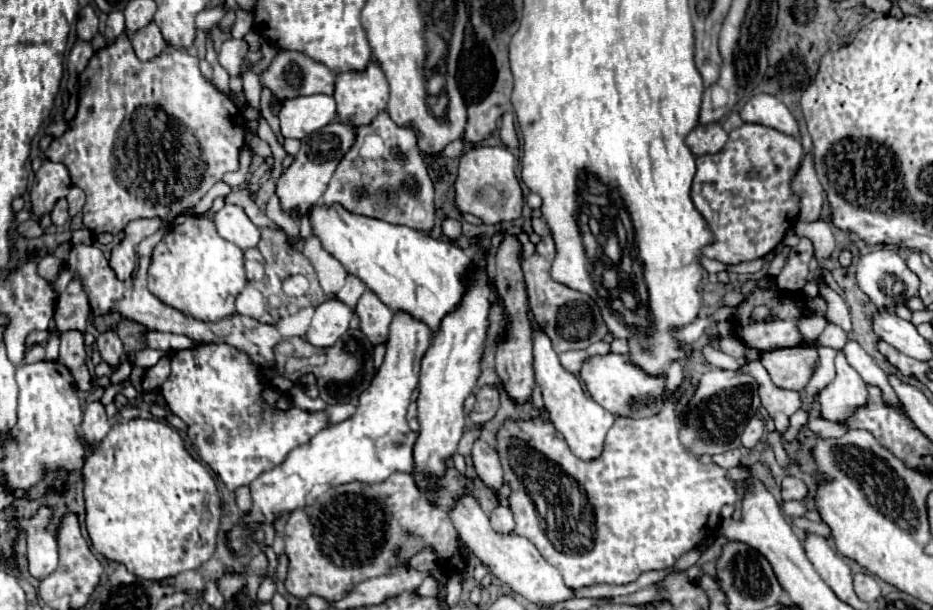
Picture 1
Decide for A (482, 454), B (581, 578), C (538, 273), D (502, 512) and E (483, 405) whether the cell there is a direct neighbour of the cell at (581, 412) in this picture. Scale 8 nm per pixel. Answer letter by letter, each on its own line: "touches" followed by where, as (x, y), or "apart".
A: apart
B: touches (569, 446)
C: touches (548, 338)
D: apart
E: apart

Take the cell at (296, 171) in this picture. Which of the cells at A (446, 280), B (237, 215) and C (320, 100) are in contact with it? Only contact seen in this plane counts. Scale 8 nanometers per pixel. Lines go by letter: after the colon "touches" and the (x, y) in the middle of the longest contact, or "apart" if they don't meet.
A: touches (312, 206)
B: apart
C: touches (320, 129)

